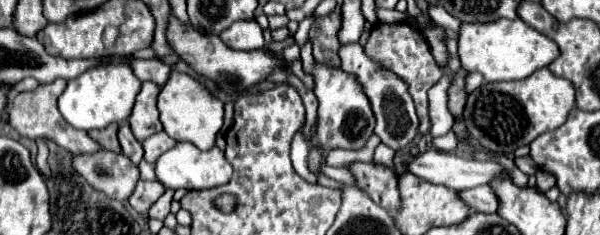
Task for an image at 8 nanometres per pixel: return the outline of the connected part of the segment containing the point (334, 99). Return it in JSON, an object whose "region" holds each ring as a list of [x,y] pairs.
{"region":[[[307,44],[301,48],[301,58],[303,58],[303,70],[315,78],[315,96],[319,100],[319,122],[315,136],[319,148],[323,150],[323,160],[335,148],[361,150],[367,144],[367,140],[373,136],[373,128],[375,128],[375,118],[361,86],[351,74],[343,72],[341,68],[317,66],[313,62],[311,52],[307,50]]]}

